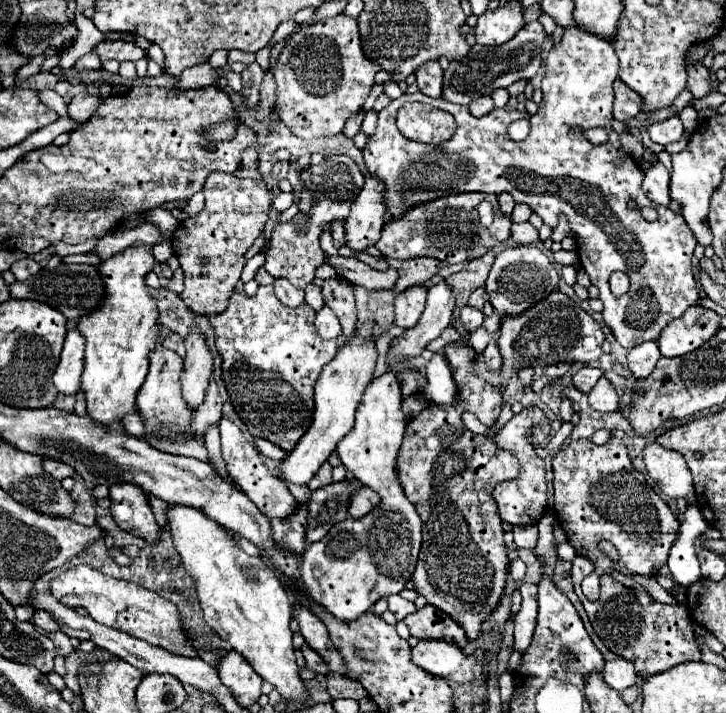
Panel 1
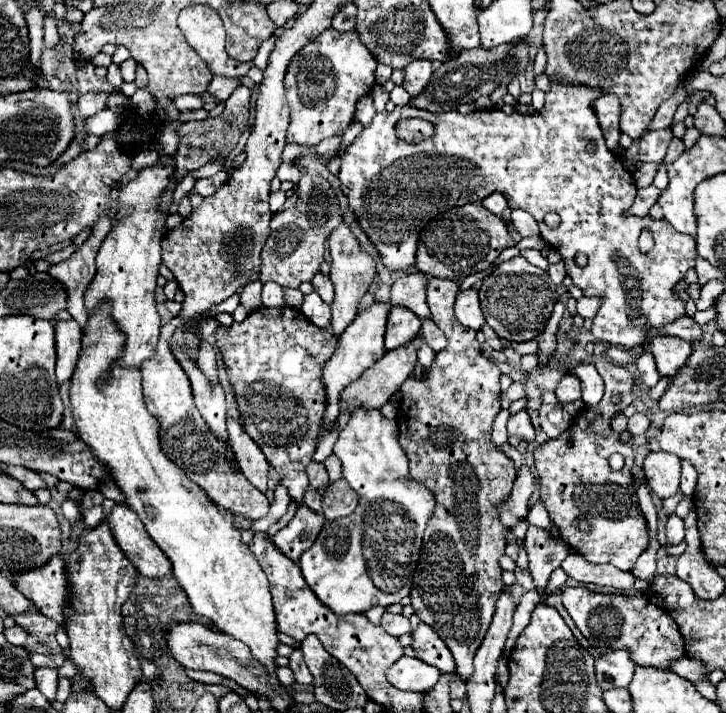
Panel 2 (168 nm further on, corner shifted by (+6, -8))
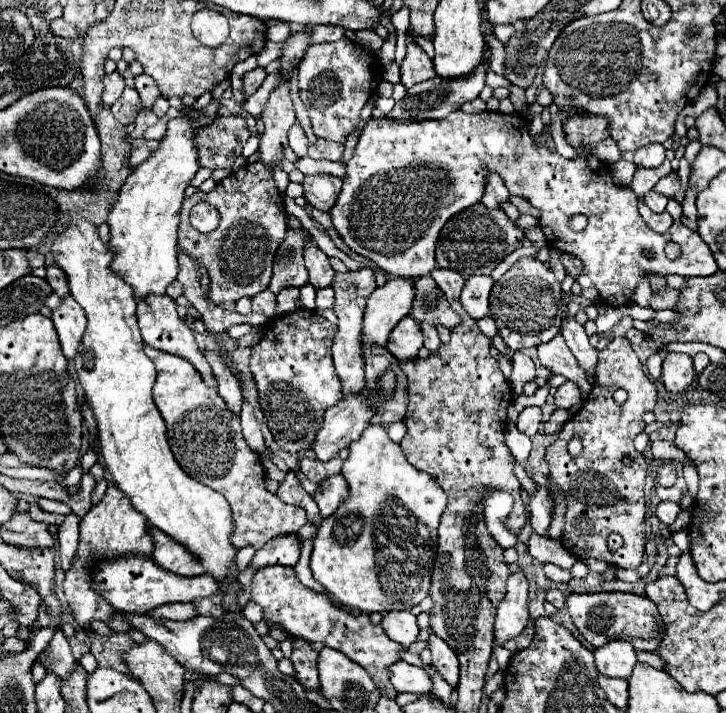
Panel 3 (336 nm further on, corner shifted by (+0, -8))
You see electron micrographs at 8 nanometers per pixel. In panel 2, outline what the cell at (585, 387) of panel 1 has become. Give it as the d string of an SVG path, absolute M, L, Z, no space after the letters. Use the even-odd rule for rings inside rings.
M565 374L555 388L555 394L561 404L577 402L581 398L581 382L577 382L575 374Z

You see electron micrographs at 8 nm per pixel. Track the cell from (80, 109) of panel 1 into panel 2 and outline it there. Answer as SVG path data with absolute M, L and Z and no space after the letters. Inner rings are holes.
M91 90L83 96L79 96L79 102L77 102L77 108L81 112L81 116L89 118L89 116L95 116L97 112L101 112L103 108L107 108L107 92L99 92L99 90Z

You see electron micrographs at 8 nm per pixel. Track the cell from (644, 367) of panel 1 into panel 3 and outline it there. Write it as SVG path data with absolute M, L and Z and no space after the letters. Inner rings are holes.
M653 354L649 360L647 360L647 370L651 374L651 378L655 382L661 380L661 362L663 362L663 356L661 354Z

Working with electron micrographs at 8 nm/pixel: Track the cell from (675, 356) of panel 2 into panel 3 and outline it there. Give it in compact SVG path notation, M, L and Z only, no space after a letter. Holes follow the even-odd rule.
M667 352L665 360L663 360L663 376L661 382L665 384L665 388L669 392L685 392L693 380L695 380L697 372L693 368L693 360L687 354L677 354L677 352Z

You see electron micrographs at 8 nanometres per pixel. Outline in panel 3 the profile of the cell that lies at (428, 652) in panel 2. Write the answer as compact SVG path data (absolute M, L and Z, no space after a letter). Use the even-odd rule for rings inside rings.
M431 634L429 636L429 648L433 654L433 666L437 668L437 672L451 684L457 686L457 678L459 678L459 662L457 662L457 654L447 646L447 642L443 642L439 636Z

